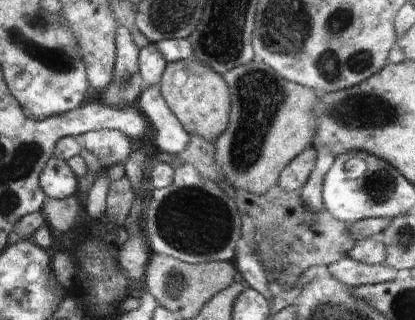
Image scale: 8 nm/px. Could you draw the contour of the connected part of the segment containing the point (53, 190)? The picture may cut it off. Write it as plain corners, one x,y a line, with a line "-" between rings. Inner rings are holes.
52,157
39,178
43,191
49,198
64,199
73,196
79,188
79,180
72,173
67,162

